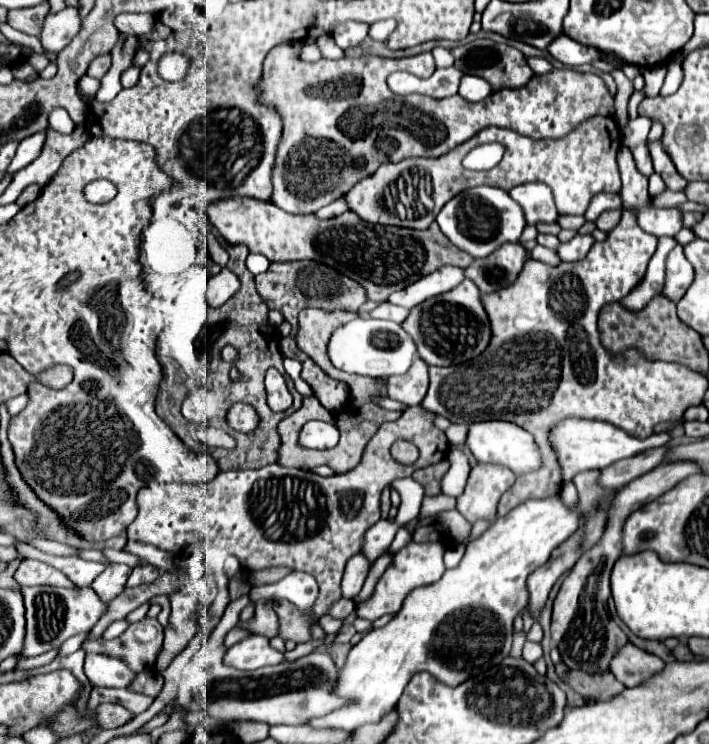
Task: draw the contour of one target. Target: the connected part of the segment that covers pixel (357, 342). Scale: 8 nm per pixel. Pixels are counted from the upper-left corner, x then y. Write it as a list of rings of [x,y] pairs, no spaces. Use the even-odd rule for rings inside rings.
[[[355,318],[333,332],[329,340],[329,358],[339,370],[369,378],[389,378],[405,374],[409,370],[409,366],[417,358],[417,346],[413,344],[413,338],[397,322]]]

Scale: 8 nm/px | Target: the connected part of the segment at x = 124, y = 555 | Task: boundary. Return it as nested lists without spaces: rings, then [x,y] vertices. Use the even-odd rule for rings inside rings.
[[[103,548],[103,554],[105,554],[105,558],[107,558],[109,562],[125,562],[125,564],[129,564],[129,566],[139,566],[139,564],[143,564],[139,558],[135,558],[133,554],[129,554],[129,552],[125,552],[125,550]]]

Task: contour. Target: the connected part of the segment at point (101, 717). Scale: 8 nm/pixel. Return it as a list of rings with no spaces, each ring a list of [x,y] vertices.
[[[99,704],[97,710],[95,710],[95,720],[103,728],[117,728],[117,726],[125,724],[131,718],[133,716],[119,704]]]

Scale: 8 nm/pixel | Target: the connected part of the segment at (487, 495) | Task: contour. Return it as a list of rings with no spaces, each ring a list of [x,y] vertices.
[[[477,464],[471,468],[465,492],[457,498],[457,510],[469,524],[477,520],[493,522],[497,518],[497,502],[515,482],[515,474],[499,464]]]

